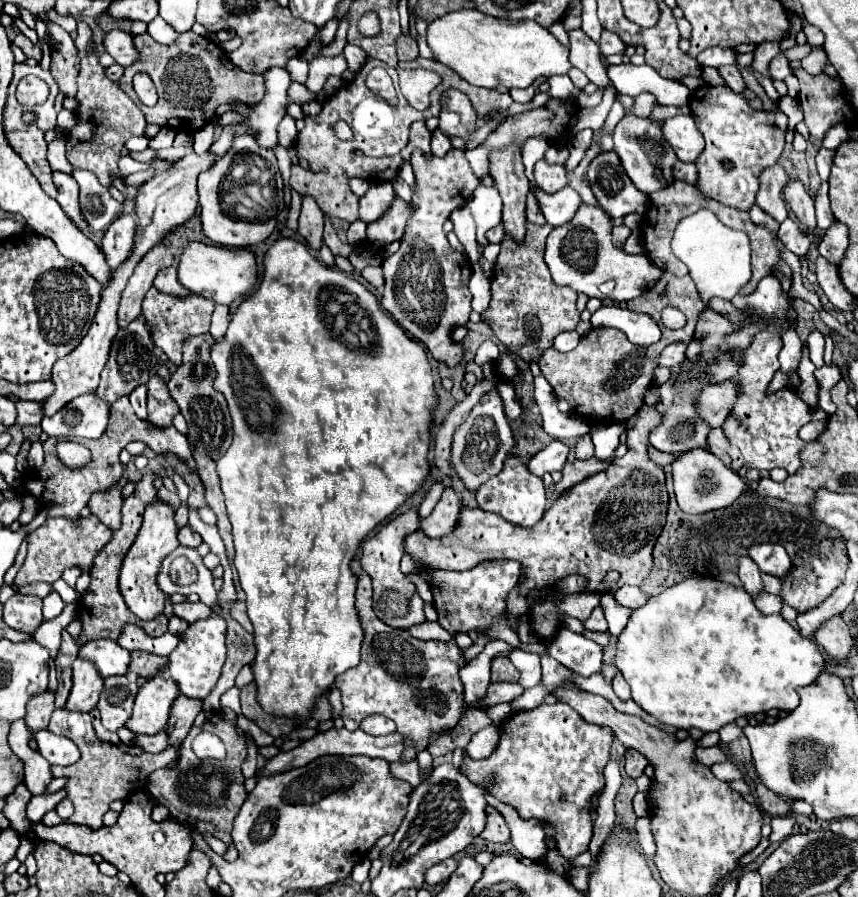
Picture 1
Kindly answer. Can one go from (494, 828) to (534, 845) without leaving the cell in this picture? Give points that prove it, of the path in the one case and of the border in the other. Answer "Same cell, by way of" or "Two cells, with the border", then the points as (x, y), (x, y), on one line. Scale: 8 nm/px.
Two cells, with the border (489, 805), (493, 806), (496, 810), (498, 810), (498, 812), (500, 812), (500, 814), (504, 815), (506, 830), (509, 830), (511, 832), (509, 840)

